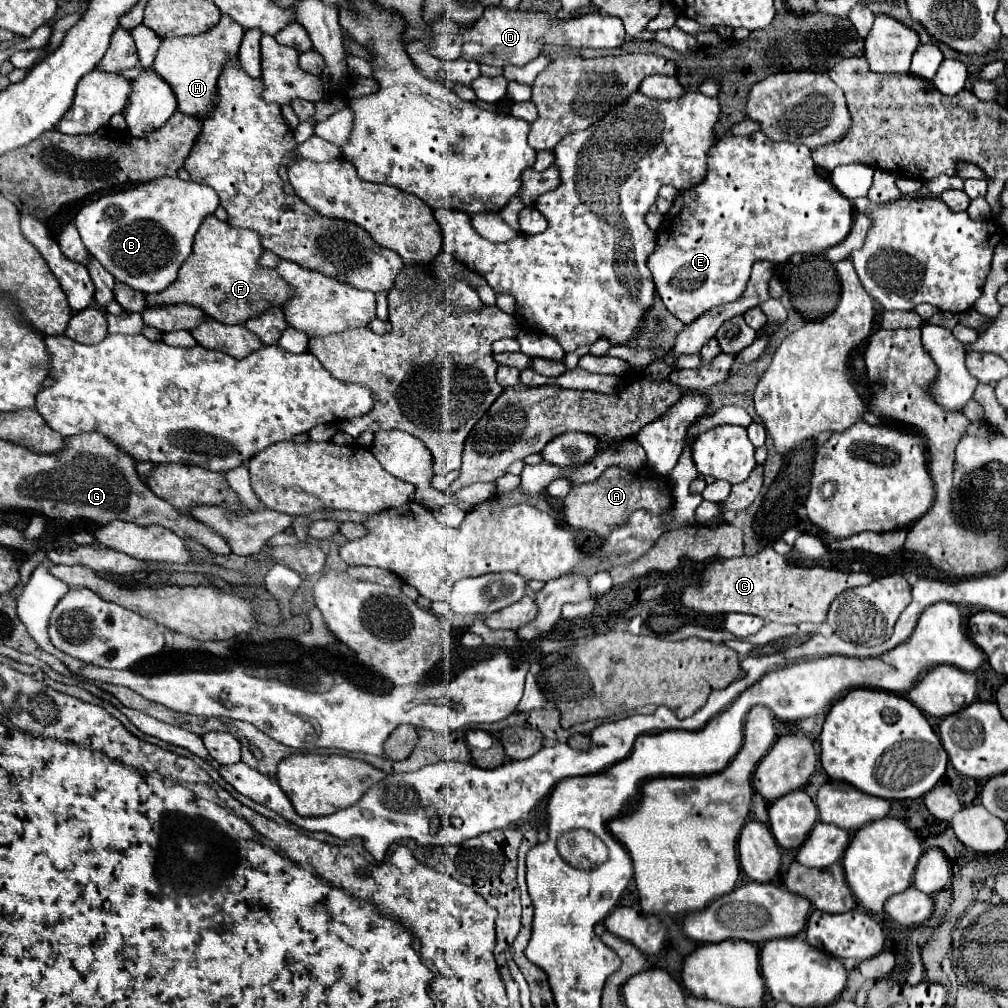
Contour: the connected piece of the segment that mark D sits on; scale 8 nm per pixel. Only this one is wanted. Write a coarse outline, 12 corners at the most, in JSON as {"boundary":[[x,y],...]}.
{"boundary":[[490,7],[470,29],[436,23],[430,53],[506,67],[542,43],[614,49],[610,15],[568,21]]}

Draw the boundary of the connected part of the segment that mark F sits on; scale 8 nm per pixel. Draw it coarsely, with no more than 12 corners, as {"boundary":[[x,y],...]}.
{"boundary":[[210,215],[176,283],[148,303],[226,325],[284,309],[260,233]]}

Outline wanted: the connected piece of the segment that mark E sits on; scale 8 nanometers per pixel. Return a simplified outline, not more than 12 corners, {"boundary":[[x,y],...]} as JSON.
{"boundary":[[724,135],[648,257],[684,325],[752,263],[818,255],[852,203],[810,149]]}

